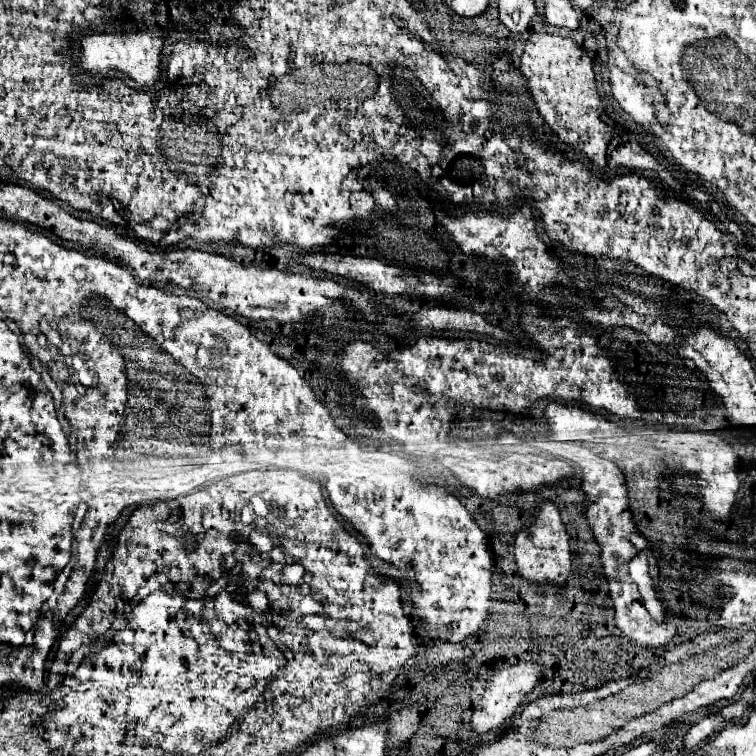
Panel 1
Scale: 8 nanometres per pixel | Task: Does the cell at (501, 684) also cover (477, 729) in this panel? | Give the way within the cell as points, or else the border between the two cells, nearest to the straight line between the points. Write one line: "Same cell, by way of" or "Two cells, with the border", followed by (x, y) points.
Same cell, by way of (501, 706)

